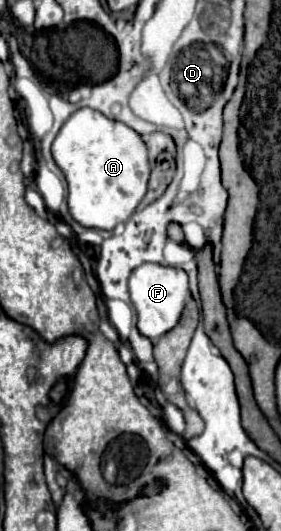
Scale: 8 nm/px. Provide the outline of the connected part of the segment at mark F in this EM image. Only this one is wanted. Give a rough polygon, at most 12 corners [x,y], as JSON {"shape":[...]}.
{"shape":[[152,263],[128,279],[138,331],[160,339],[190,295],[186,271]]}

